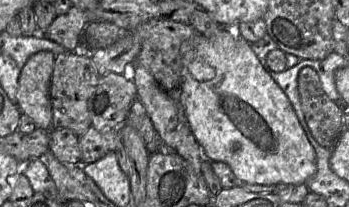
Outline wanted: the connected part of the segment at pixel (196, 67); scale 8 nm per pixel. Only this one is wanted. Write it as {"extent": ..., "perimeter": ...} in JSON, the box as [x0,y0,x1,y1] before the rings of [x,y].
{"extent":[170,28,316,185],"perimeter":[[[222,28],[212,36],[195,35],[190,40],[184,42],[180,48],[182,61],[182,84],[176,93],[170,93],[174,99],[183,107],[185,117],[190,125],[191,131],[200,145],[204,157],[209,161],[219,161],[226,163],[235,176],[242,183],[276,185],[279,183],[305,184],[306,180],[316,172],[316,153],[310,144],[297,115],[279,85],[265,71],[260,61],[251,49],[251,44],[242,39],[234,28]]]}

